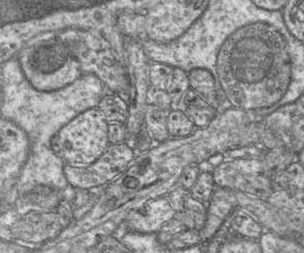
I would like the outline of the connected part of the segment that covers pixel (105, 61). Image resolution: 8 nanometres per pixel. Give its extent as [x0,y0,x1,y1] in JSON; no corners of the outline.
[16,28,129,105]

